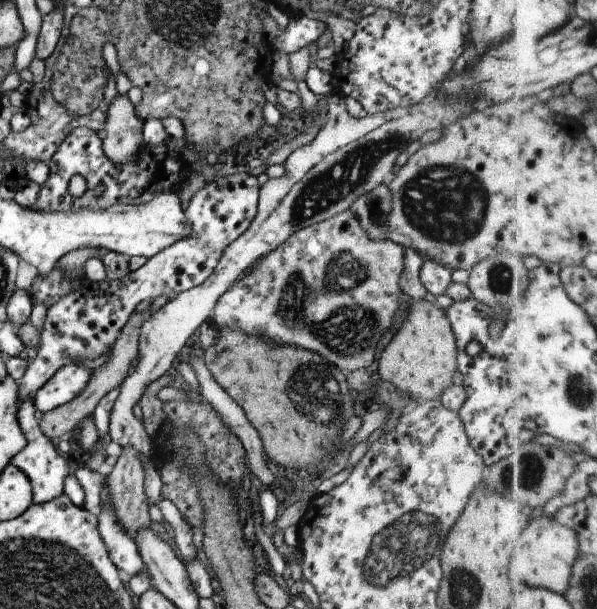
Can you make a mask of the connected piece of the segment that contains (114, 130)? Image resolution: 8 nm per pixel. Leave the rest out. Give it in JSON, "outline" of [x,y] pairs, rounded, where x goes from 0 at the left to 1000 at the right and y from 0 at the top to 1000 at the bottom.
{"outline":[[[194,154],[178,181],[174,227],[169,241],[181,264],[194,269],[218,266],[238,243],[238,199],[228,194],[224,174],[211,156]]]}

